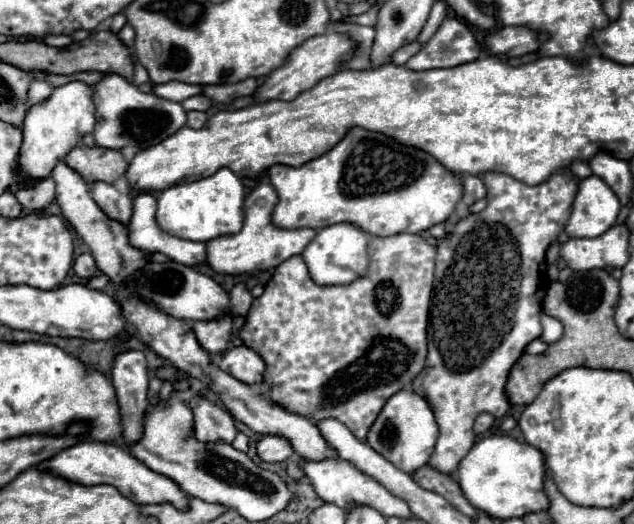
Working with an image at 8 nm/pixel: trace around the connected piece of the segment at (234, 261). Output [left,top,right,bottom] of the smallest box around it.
[207,182,315,276]

